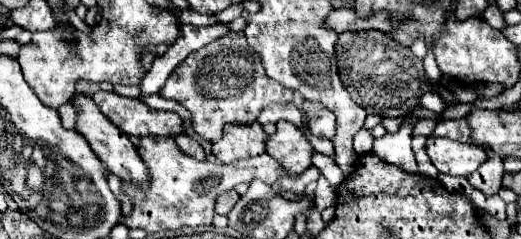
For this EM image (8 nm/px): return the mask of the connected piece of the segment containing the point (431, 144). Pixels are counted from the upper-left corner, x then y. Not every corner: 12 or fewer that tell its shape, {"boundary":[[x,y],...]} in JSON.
{"boundary":[[427,137],[427,155],[445,175],[469,177],[487,161],[473,143]]}

